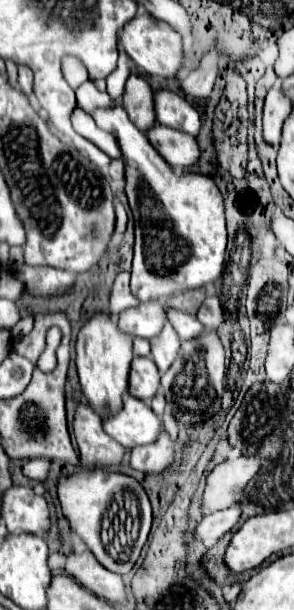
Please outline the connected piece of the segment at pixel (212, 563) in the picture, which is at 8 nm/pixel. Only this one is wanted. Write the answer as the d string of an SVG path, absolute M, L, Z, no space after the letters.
M225 535L217 545L211 547L211 551L207 553L205 563L203 563L207 567L207 571L211 573L211 577L217 581L217 585L229 585L233 581L233 573L227 571L225 559L223 559L227 545L229 545L229 541L227 541L227 535Z

